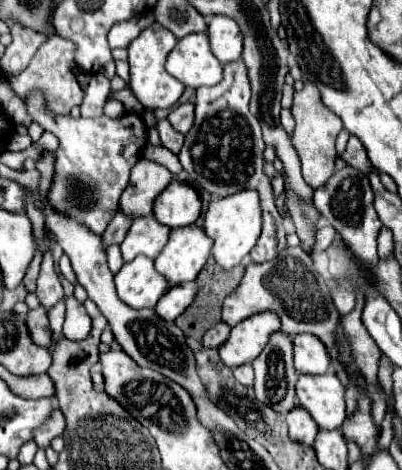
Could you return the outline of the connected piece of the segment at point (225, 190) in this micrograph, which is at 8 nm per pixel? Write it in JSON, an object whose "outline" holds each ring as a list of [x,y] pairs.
{"outline":[[[242,60],[228,62],[224,66],[224,80],[218,86],[196,90],[196,122],[186,134],[180,150],[180,162],[190,176],[190,182],[214,196],[230,196],[240,190],[256,190],[262,206],[262,234],[250,252],[254,262],[272,260],[282,248],[286,248],[286,232],[282,218],[274,204],[272,184],[262,170],[264,140],[258,120],[248,110],[250,82]]]}

